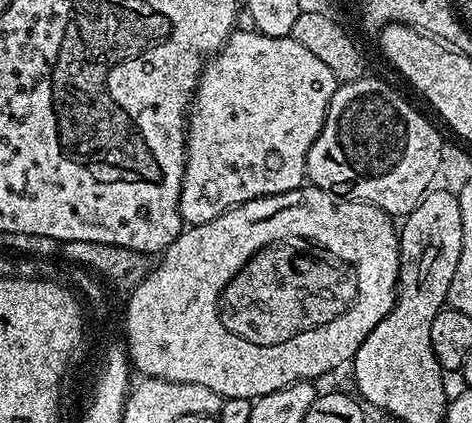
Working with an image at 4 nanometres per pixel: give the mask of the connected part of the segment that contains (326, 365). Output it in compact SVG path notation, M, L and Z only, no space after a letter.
M302 186L284 192L283 194L275 194L274 196L264 196L263 198L255 198L251 202L243 202L239 206L235 206L231 210L227 210L223 214L219 214L219 218L215 218L206 224L189 226L182 231L180 236L175 238L175 242L169 248L166 248L163 255L156 261L155 267L149 273L144 281L136 289L127 296L129 305L125 308L125 331L123 336L127 341L129 357L132 360L132 367L142 377L152 378L154 380L174 380L175 382L195 382L199 386L207 386L210 390L215 390L222 398L247 398L248 400L256 400L259 396L266 396L275 390L283 390L289 384L298 384L301 380L310 382L316 381L316 376L325 376L328 372L336 370L340 364L348 365L353 359L353 355L359 350L359 346L363 342L363 338L367 338L367 334L371 334L371 330L375 330L375 326L379 326L379 322L383 322L383 318L387 318L387 314L393 308L393 303L397 301L397 279L401 273L401 246L399 243L399 232L395 227L394 221L383 210L379 210L370 204L363 204L360 200L351 200L343 196L336 196L330 192L324 192L321 188L312 186Z

